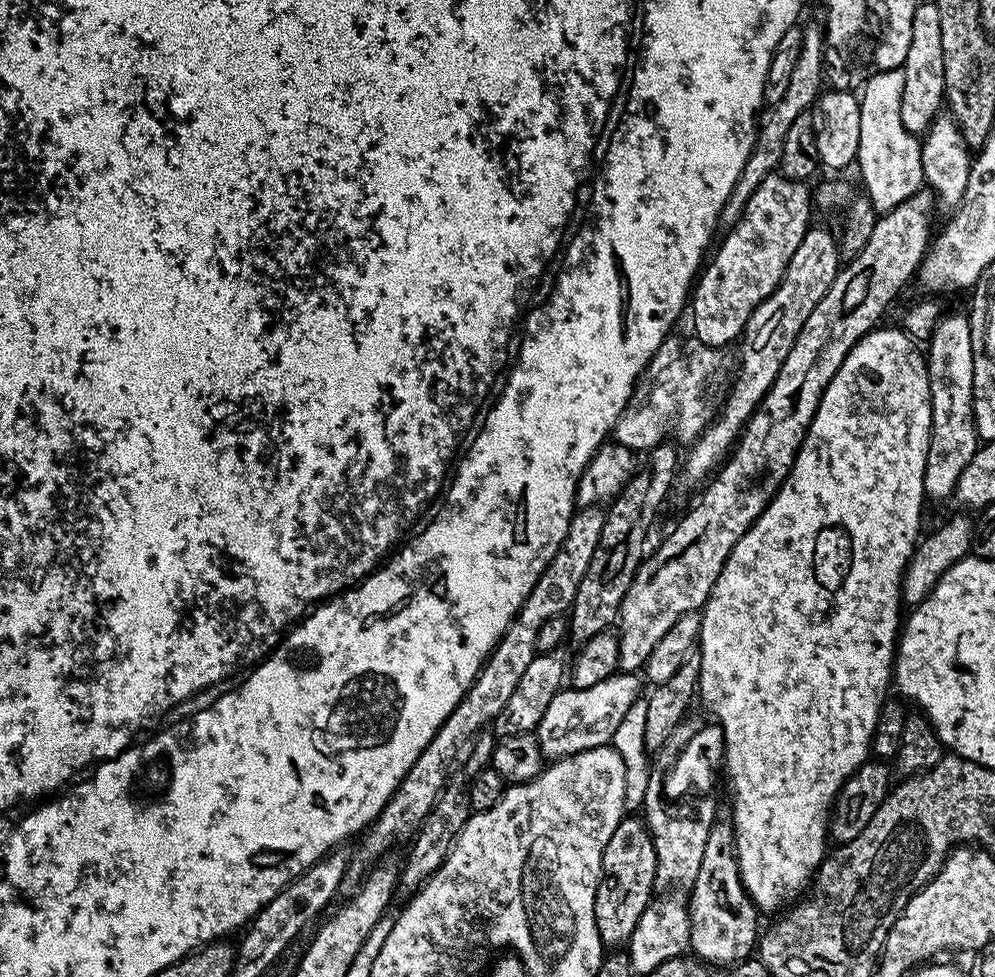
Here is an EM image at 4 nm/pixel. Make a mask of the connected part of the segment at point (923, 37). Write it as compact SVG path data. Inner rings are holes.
M922 2L914 10L914 30L910 38L910 50L906 53L903 66L904 85L902 86L902 126L913 134L923 134L941 115L945 107L944 98L944 59L942 58L942 14L934 2Z

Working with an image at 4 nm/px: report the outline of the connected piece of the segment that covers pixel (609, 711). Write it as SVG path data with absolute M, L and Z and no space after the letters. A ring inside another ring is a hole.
M617 671L615 676L606 678L595 686L561 690L554 702L546 706L546 714L542 714L542 722L534 733L545 757L563 758L591 748L605 747L621 725L626 712L634 706L636 700L641 699L639 679L641 680L639 675L631 672Z

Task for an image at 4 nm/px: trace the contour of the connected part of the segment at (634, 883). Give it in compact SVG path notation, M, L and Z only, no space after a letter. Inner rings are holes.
M625 815L618 826L614 826L614 834L610 834L606 850L602 850L600 881L594 898L594 922L605 949L623 949L631 940L638 918L642 918L657 891L657 866L658 858L654 854L654 842L647 824L639 815Z

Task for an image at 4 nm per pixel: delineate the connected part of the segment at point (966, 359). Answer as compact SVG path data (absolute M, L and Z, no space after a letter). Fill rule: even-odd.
M962 311L942 315L926 343L926 363L932 399L932 433L926 458L924 494L929 501L944 500L955 493L962 470L970 466L978 447L976 423L972 413L974 398L974 354L972 327Z

